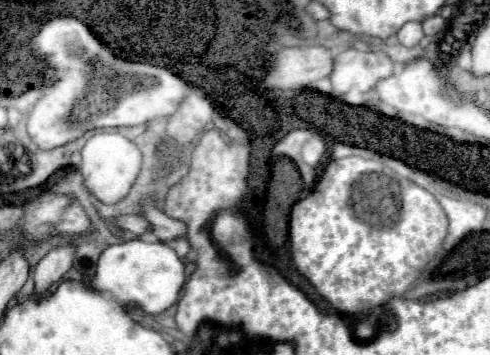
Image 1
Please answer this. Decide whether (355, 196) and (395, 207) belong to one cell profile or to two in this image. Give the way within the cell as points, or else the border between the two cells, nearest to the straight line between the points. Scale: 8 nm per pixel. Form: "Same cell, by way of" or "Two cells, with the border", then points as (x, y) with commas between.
Same cell, by way of (374, 204)

